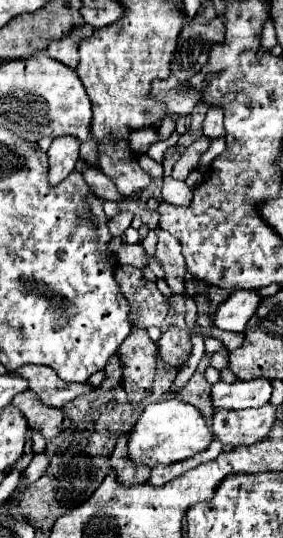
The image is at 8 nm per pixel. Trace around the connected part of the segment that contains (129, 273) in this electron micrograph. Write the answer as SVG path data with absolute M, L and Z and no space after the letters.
M118 266L116 282L120 292L130 304L130 324L132 328L146 330L148 326L162 326L168 314L168 302L158 290L156 282L142 278L140 270L134 266Z

